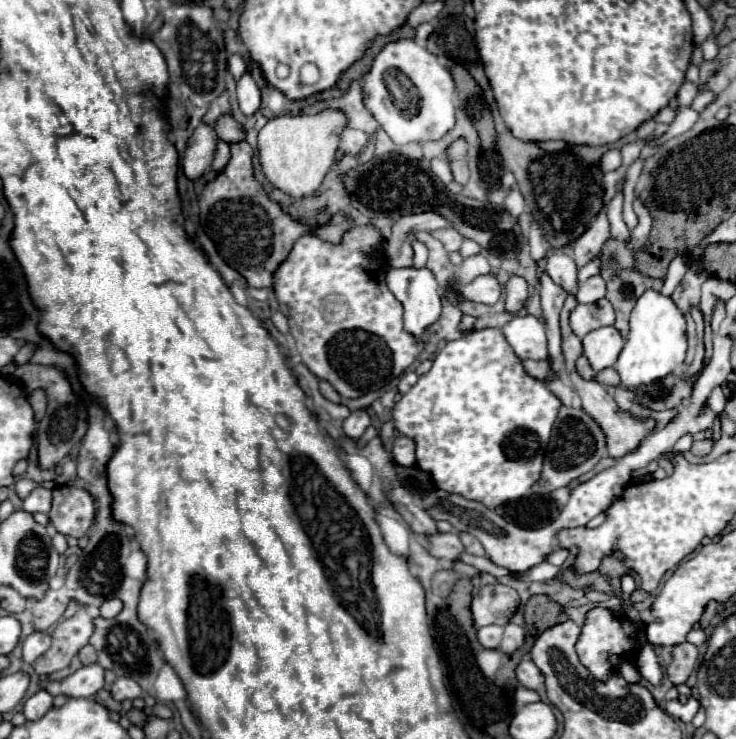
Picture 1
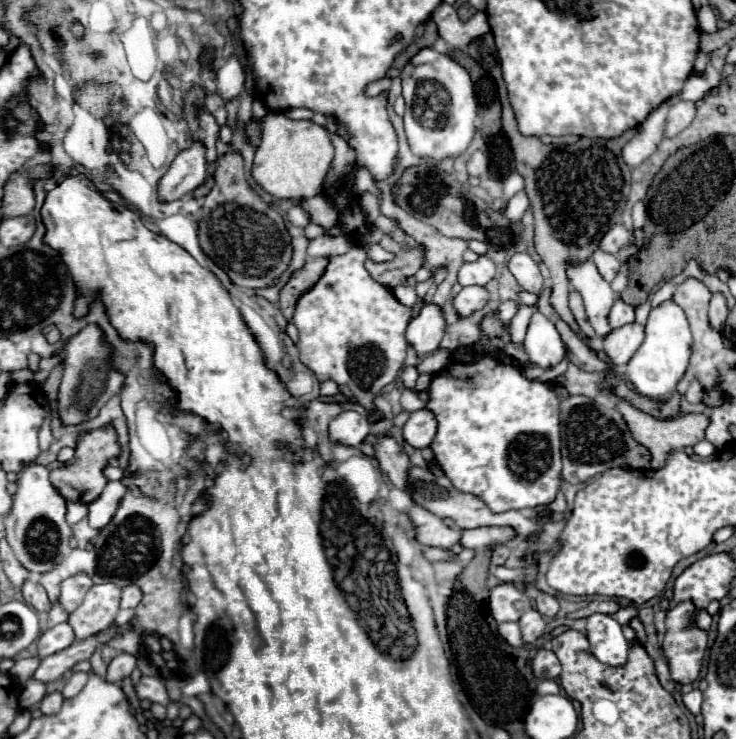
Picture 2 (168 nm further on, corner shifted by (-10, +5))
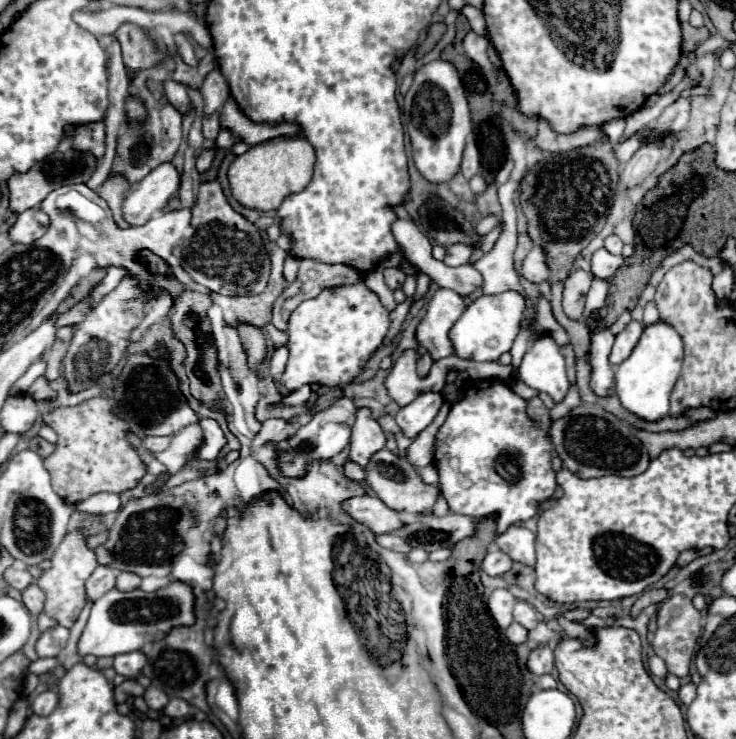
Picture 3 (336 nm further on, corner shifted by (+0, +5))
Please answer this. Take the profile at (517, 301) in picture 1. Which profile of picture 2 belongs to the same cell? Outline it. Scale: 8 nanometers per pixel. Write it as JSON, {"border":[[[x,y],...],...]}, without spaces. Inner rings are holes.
{"border":[[[516,253],[510,259],[510,271],[514,273],[514,277],[518,279],[520,287],[532,293],[540,293],[540,289],[544,287],[544,277],[542,277],[542,269],[540,263],[536,263],[530,255],[526,253]]]}

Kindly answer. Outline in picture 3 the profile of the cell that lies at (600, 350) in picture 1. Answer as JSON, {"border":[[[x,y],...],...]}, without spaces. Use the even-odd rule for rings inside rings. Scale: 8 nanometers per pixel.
{"border":[[[632,321],[632,323],[628,323],[628,327],[620,335],[616,335],[614,347],[610,351],[610,363],[612,365],[622,363],[632,353],[632,349],[636,347],[636,343],[638,343],[638,339],[642,335],[642,329],[644,329],[642,323]]]}

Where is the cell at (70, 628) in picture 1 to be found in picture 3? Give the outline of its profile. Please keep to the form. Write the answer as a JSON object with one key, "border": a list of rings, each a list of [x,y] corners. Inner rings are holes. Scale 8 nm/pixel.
{"border":[[[96,567],[96,571],[86,581],[86,599],[94,603],[96,599],[100,599],[100,595],[114,589],[114,583],[116,583],[116,573],[110,567]]]}

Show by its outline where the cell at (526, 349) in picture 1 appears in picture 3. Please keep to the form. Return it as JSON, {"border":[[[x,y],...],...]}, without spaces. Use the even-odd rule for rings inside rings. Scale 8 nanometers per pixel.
{"border":[[[538,335],[532,341],[530,349],[522,357],[518,379],[538,391],[548,393],[556,403],[564,399],[570,389],[570,383],[566,379],[560,347],[556,347],[550,335]]]}

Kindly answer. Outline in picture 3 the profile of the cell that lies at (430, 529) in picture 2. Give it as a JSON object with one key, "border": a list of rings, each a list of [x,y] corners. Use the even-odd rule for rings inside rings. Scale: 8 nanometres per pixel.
{"border":[[[372,495],[348,499],[344,503],[344,511],[352,519],[368,525],[376,535],[400,531],[400,527],[404,527],[404,521],[402,521],[400,513],[392,511],[378,497],[372,497]]]}

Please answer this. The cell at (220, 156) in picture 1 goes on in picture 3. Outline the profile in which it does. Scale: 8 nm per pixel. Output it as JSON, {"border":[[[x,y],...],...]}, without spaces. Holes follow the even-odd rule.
{"border":[[[166,81],[164,87],[166,87],[166,97],[172,103],[172,107],[176,107],[176,111],[186,115],[190,111],[190,97],[188,97],[186,87],[176,81]]]}

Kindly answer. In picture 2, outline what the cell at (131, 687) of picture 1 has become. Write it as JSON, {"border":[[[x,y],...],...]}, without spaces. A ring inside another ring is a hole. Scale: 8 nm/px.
{"border":[[[142,677],[140,683],[136,685],[136,693],[140,699],[150,699],[152,703],[160,703],[164,707],[170,703],[170,697],[166,693],[164,683],[154,677]]]}

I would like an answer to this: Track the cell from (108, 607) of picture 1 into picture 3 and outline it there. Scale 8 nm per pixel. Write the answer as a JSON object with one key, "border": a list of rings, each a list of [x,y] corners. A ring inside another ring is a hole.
{"border":[[[120,573],[118,581],[116,581],[116,589],[118,591],[134,591],[140,587],[140,577],[134,573]]]}

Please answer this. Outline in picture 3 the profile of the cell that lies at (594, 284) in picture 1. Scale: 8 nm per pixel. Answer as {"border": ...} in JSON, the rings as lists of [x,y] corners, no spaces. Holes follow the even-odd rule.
{"border":[[[598,249],[592,255],[592,275],[598,279],[612,279],[622,263],[624,263],[622,255],[612,255],[606,249]]]}

